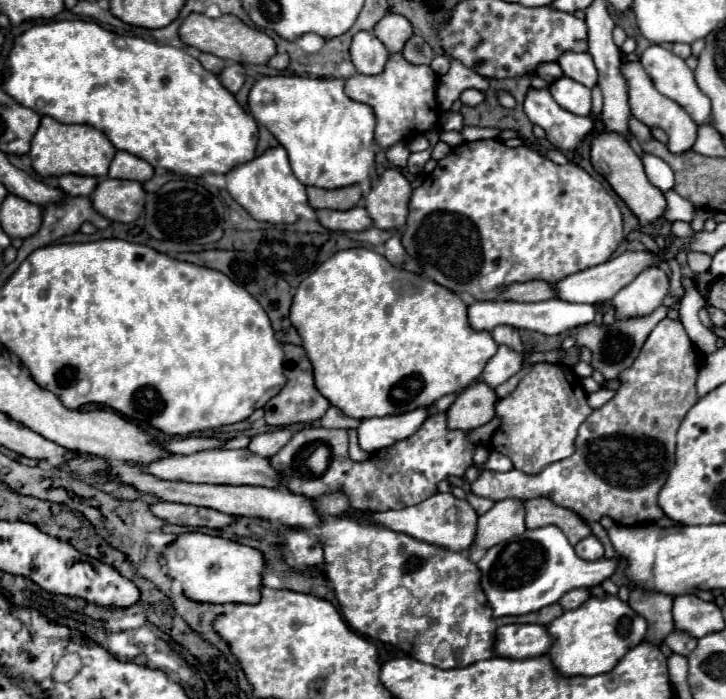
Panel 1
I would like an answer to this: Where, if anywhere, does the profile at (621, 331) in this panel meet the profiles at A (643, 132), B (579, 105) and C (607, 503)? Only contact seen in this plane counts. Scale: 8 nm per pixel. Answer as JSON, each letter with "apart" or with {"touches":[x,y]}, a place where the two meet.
{"A":"apart","B":"apart","C":{"touches":[641,346]}}

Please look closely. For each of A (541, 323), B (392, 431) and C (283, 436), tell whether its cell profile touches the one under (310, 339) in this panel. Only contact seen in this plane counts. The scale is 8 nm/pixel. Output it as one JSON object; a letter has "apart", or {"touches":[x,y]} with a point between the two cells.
{"A":{"touches":[471,324]},"B":{"touches":[396,413]},"C":"apart"}

